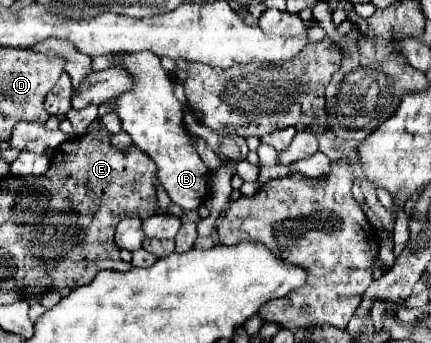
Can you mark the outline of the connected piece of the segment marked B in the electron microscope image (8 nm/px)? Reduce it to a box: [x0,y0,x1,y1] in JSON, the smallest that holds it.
[111,52,209,210]

